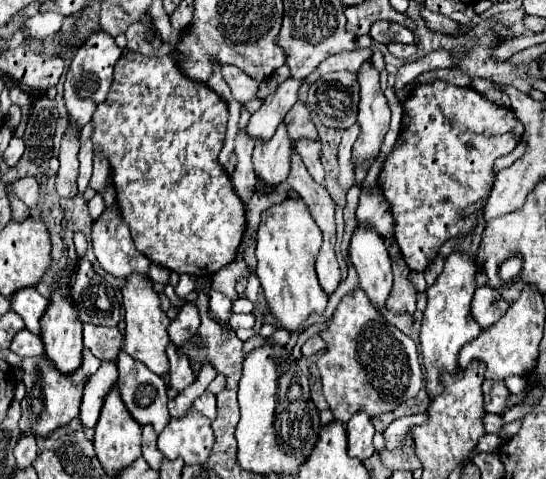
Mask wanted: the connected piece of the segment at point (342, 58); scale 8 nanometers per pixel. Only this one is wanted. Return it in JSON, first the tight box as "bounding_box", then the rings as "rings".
{"bounding_box":[315,49,371,77],"rings":[[[355,49],[355,51],[345,51],[339,55],[331,55],[317,71],[315,77],[323,77],[325,73],[333,71],[357,71],[359,65],[371,57],[371,49]]]}

